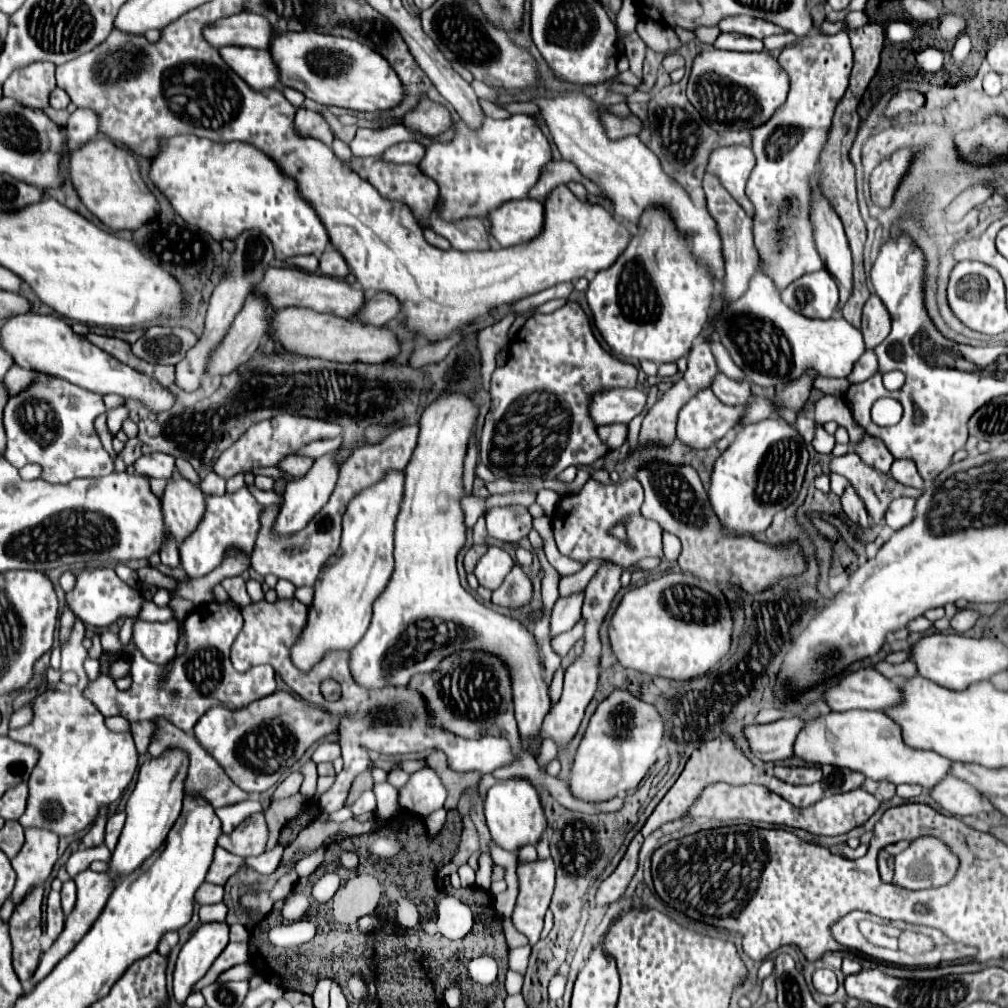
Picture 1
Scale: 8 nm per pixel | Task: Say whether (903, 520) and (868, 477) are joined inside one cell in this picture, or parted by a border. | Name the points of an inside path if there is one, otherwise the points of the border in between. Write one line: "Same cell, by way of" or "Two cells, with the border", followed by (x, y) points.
Two cells, with the border (884, 524), (884, 516), (886, 515), (886, 512), (888, 511), (890, 504), (895, 499), (901, 497), (912, 497), (913, 499), (916, 499)

